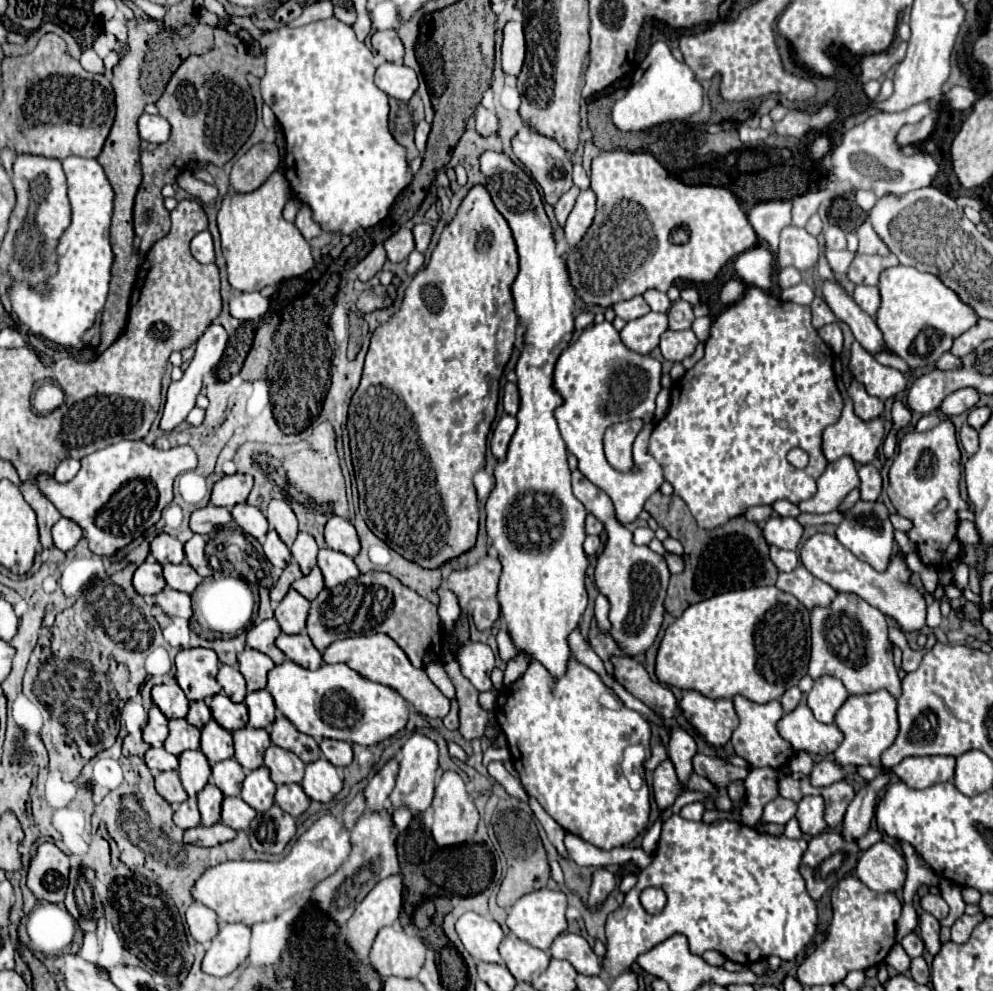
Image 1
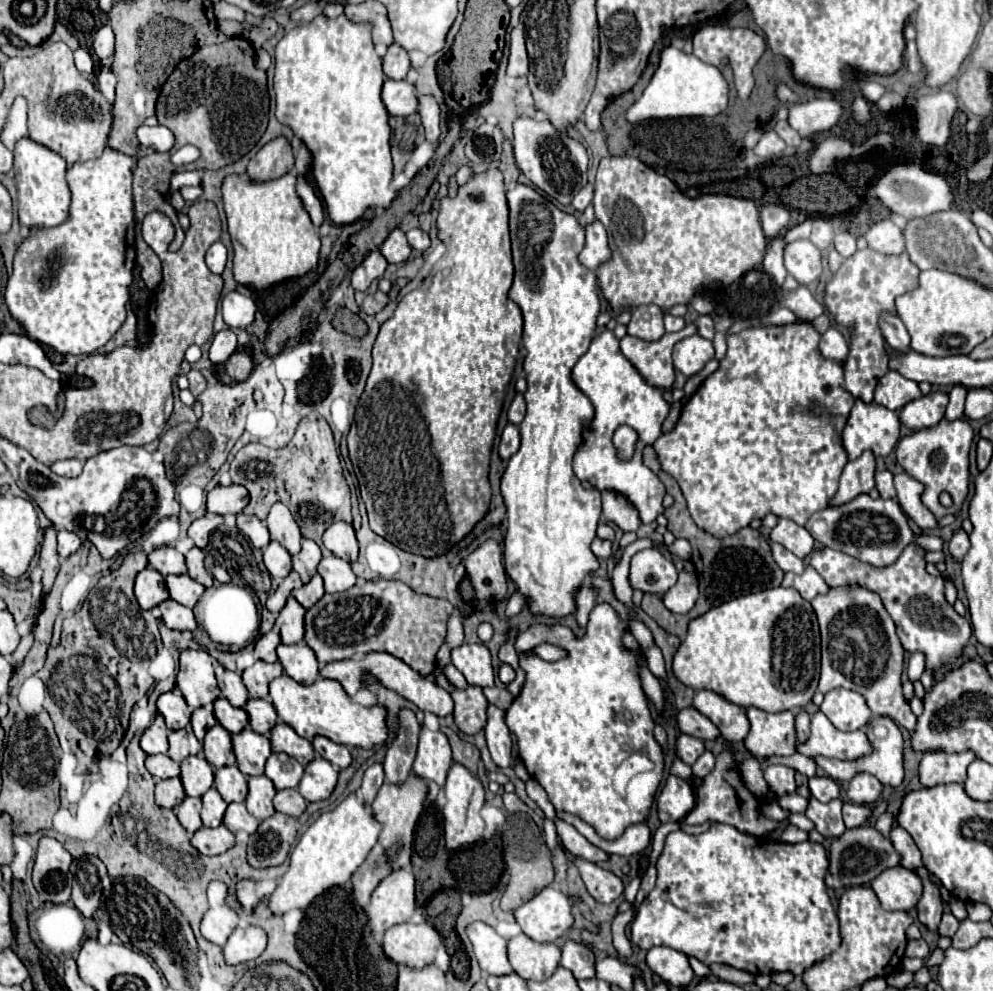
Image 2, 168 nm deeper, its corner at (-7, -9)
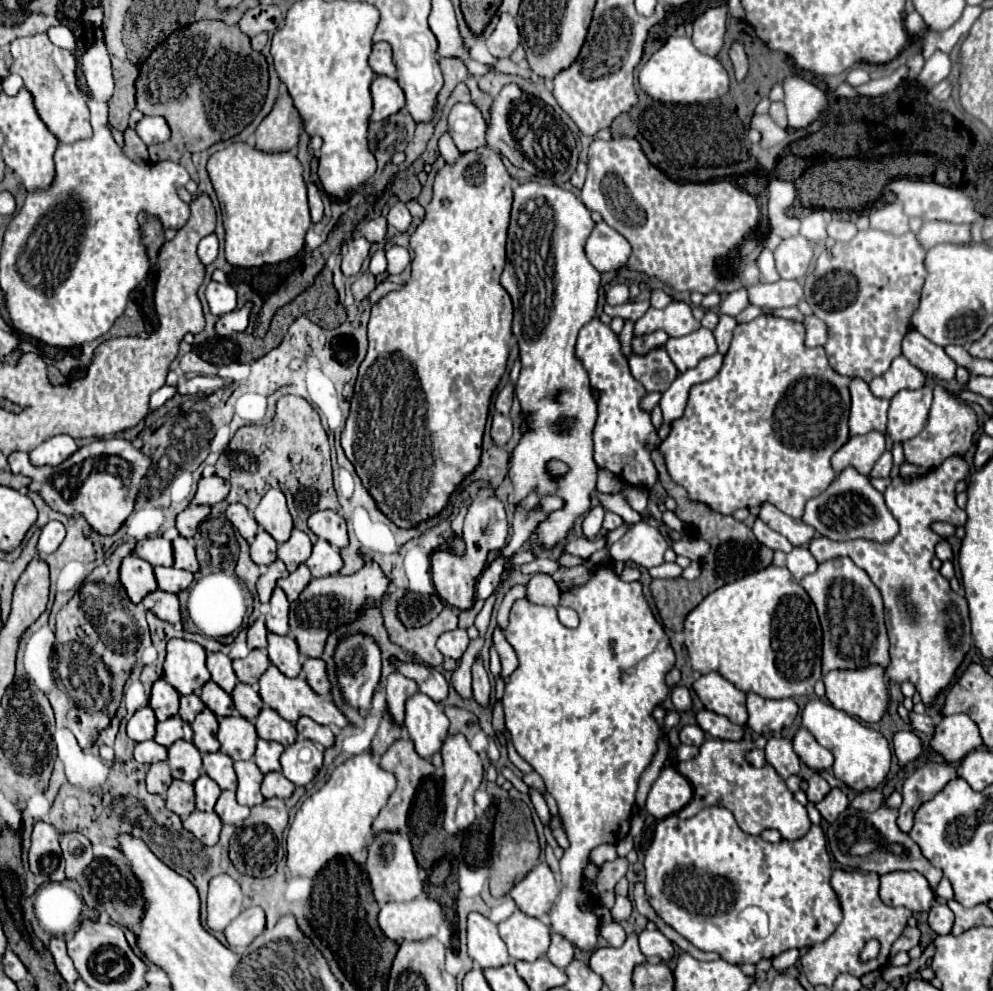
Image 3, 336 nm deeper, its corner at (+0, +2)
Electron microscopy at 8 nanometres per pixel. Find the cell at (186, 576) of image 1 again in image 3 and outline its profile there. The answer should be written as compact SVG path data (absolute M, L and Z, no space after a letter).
M156 566L154 568L156 580L158 580L158 588L164 592L172 592L178 594L182 590L186 590L190 586L190 582L194 580L194 574L188 570L178 570L178 568L164 568L164 566Z

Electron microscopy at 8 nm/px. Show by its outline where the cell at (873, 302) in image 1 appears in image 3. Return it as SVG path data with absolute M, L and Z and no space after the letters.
M908 330L902 340L902 354L922 372L930 374L936 380L952 380L956 372L954 360L944 352L942 346L936 346L916 330Z

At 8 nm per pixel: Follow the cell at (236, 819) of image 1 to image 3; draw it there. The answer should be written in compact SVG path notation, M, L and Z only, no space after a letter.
M222 792L218 802L216 802L216 808L214 812L220 816L220 820L224 824L234 824L234 826L240 826L240 822L244 822L250 814L250 808L248 806L240 806L236 802L236 794L234 792Z

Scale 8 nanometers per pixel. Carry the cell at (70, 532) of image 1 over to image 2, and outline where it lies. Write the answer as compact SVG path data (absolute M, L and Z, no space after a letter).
M61 529L57 533L57 553L59 553L61 559L65 559L71 553L75 553L79 549L79 545L81 545L81 539L75 533L65 531L65 529Z

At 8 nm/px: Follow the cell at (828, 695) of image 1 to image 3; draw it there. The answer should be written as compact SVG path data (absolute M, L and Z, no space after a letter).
M868 666L864 670L832 670L824 676L826 700L840 712L864 722L878 722L888 706L888 684L880 666Z

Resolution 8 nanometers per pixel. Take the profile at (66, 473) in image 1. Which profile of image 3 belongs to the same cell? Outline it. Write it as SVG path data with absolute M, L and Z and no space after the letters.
M52 436L50 440L42 442L30 452L30 462L36 466L42 466L42 464L58 466L68 456L72 456L76 450L78 446L70 436Z

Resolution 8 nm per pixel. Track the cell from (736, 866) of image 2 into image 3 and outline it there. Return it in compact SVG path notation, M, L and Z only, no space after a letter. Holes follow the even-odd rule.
M720 806L704 808L688 820L672 814L658 822L654 840L646 852L644 867L646 898L654 912L696 948L704 952L714 950L730 964L756 964L762 958L774 958L790 948L810 948L828 940L842 922L842 910L830 886L830 856L826 852L826 838L820 826L812 826L806 836L794 842L780 840L778 844L772 844L760 836L744 834L736 826L732 812ZM748 906L758 906L770 916L770 932L766 938L750 938L748 932L740 932L742 922L738 914Z

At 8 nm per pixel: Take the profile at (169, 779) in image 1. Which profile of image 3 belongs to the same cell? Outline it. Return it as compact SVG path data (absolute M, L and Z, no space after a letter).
M156 762L156 764L152 764L150 770L148 770L148 776L146 776L148 792L164 796L170 784L172 784L172 774L170 774L168 762Z

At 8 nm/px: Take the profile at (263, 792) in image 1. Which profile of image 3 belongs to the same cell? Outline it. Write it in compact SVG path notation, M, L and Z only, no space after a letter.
M248 760L248 762L236 762L234 770L238 774L238 802L244 806L258 806L264 802L264 796L260 794L260 784L264 774L260 772L260 768Z

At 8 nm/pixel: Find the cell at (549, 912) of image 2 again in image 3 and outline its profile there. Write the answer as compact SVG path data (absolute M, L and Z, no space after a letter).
M538 864L522 882L518 882L510 890L516 906L532 918L542 918L544 914L548 914L558 894L560 886L548 864Z

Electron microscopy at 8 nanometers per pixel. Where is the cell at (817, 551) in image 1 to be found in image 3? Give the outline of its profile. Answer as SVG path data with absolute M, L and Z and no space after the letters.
M952 456L940 468L910 484L904 484L898 476L892 478L884 498L892 512L896 512L900 532L888 544L868 540L832 542L824 536L816 536L808 546L818 564L830 558L848 556L858 568L868 572L872 582L882 592L886 616L890 618L890 624L886 624L890 636L890 666L886 668L886 674L896 682L910 680L920 692L924 704L932 704L936 694L950 684L962 658L972 646L966 600L958 596L950 588L948 580L944 580L940 572L930 566L934 546L940 542L940 536L930 530L930 524L934 520L950 522L956 527L966 524L966 512L960 510L954 500L954 486L966 476L966 472L968 466L964 458Z

